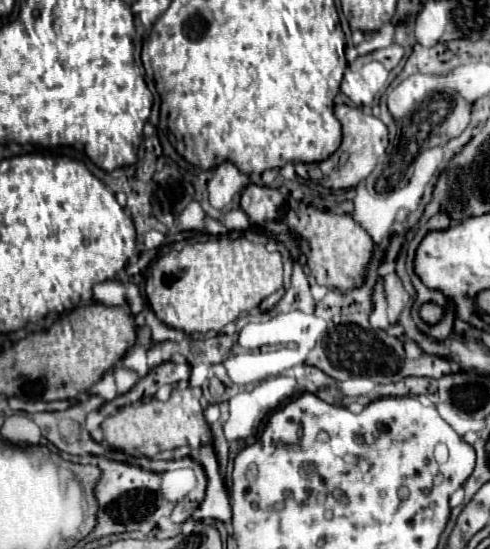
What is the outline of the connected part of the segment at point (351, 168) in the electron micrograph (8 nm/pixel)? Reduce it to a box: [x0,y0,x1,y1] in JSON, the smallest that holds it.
[295,105,389,189]

